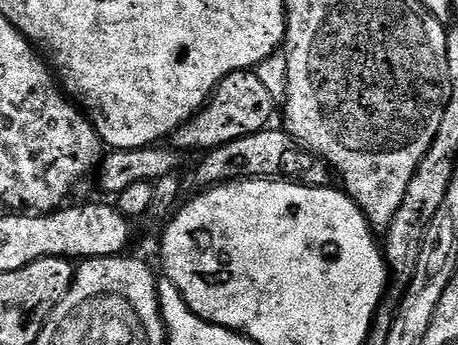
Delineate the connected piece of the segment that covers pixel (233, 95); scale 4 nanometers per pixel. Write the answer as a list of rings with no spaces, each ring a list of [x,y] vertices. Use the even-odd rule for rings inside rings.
[[[253,70],[233,71],[218,82],[210,102],[205,103],[188,122],[175,129],[172,133],[172,143],[182,153],[205,153],[220,145],[228,145],[228,141],[236,141],[240,137],[267,130],[271,126],[270,118],[274,112],[276,106],[260,77]]]

